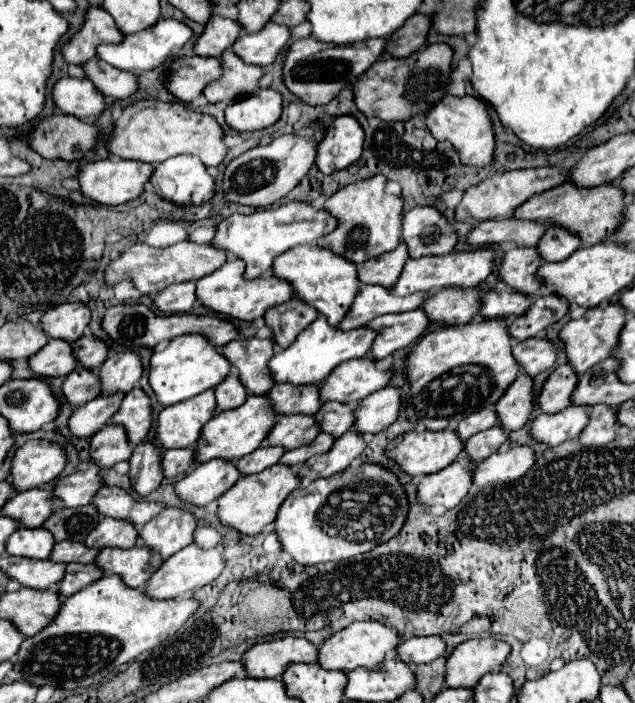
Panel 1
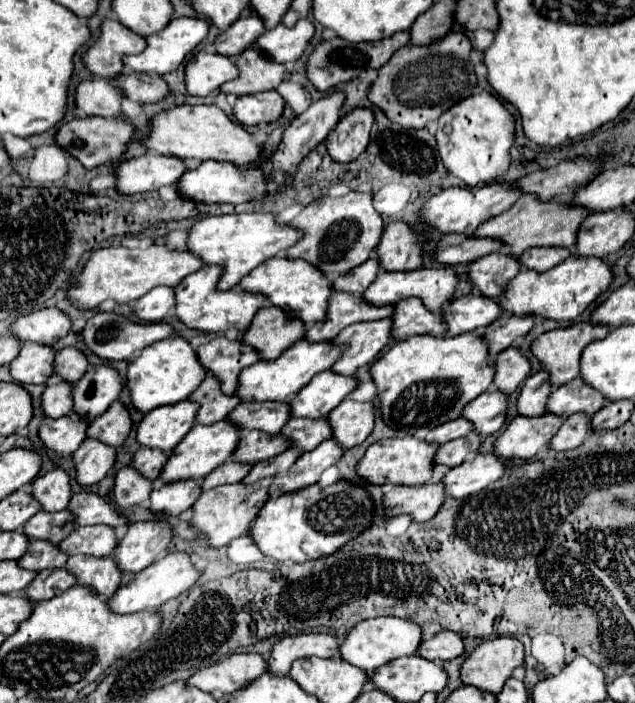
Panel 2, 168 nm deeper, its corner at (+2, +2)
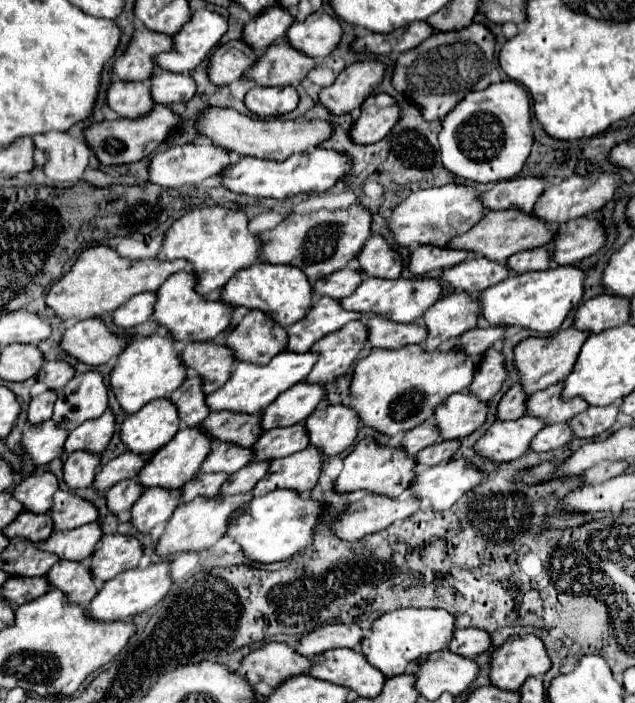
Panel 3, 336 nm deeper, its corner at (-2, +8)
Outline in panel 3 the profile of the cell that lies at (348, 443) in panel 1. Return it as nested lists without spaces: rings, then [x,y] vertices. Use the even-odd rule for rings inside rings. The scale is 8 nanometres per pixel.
[[[309,446],[287,458],[273,460],[267,476],[253,488],[253,494],[261,496],[265,492],[273,492],[279,488],[311,492],[319,480],[323,458],[325,456],[323,452],[319,452],[319,448]]]

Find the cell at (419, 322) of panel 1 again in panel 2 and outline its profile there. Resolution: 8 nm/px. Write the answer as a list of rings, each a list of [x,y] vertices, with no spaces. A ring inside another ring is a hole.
[[[389,318],[375,320],[375,322],[361,322],[361,324],[357,322],[357,324],[343,328],[333,338],[333,342],[343,344],[347,348],[343,350],[343,354],[339,356],[335,366],[331,366],[331,370],[335,374],[343,374],[343,376],[355,374],[357,368],[371,364],[389,340],[391,340]]]

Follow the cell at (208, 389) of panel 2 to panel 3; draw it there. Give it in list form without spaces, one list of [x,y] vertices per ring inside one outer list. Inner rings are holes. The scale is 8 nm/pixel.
[[[187,372],[187,380],[179,386],[177,392],[171,394],[171,402],[177,406],[181,422],[187,426],[199,426],[207,416],[209,408],[203,394],[203,380],[195,376],[195,372]]]

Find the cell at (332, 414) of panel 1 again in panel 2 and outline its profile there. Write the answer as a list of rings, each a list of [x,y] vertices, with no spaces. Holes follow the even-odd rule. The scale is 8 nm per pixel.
[[[293,418],[281,428],[279,434],[289,442],[289,448],[299,448],[303,452],[309,452],[317,448],[323,440],[331,438],[331,428],[327,426],[325,418],[319,420]]]

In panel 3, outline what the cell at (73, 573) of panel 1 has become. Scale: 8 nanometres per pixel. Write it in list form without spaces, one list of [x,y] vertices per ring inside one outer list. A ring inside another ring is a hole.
[[[35,576],[35,578],[11,578],[5,582],[3,586],[3,598],[7,598],[11,604],[19,606],[19,604],[27,604],[31,600],[35,600],[37,596],[43,596],[47,590],[51,588],[51,584],[47,584],[47,576]]]

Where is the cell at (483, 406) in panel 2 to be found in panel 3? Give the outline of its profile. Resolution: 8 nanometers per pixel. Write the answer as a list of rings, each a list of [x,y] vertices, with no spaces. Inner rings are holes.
[[[469,390],[451,394],[445,404],[435,410],[437,426],[441,430],[441,438],[465,438],[477,428],[481,428],[487,420],[489,404],[483,400],[475,400]]]

